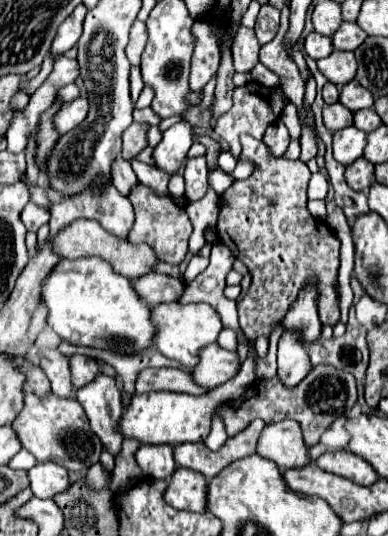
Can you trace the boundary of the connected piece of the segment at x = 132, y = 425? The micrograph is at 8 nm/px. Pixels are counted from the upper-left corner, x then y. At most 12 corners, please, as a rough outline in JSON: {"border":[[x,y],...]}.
{"border":[[257,352],[203,396],[135,394],[119,422],[143,444],[203,442],[213,410],[243,396]]}

